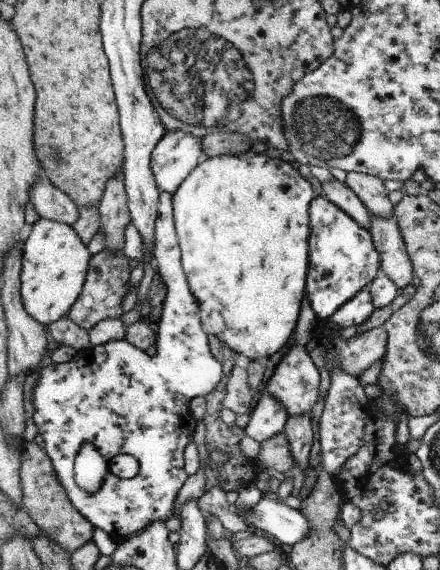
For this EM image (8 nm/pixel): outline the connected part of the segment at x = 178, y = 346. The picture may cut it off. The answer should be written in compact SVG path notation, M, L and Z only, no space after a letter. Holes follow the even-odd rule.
M158 192L158 204L157 204L157 215L154 223L154 232L152 235L152 257L155 259L153 264L155 273L161 279L165 287L165 295L160 305L160 317L157 320L156 334L157 334L157 346L156 352L153 356L147 355L144 351L133 347L130 343L123 340L111 340L110 342L104 343L101 346L84 348L79 350L74 358L66 363L62 364L51 364L41 370L39 370L39 377L36 381L36 385L32 392L32 400L34 405L34 412L32 414L32 420L37 428L37 433L43 440L43 447L46 451L47 457L52 461L53 471L61 484L61 487L65 490L71 505L94 527L99 528L111 535L114 541L121 541L127 538L129 535L135 535L139 531L152 524L153 522L163 522L168 520L174 513L175 498L177 497L179 488L183 485L186 480L186 473L183 470L183 458L182 451L184 447L191 441L191 435L193 427L196 424L196 419L191 416L188 410L188 403L193 397L201 397L207 395L213 388L218 384L218 381L222 376L222 365L210 354L208 350L208 341L206 333L201 327L200 317L198 316L198 303L193 297L193 294L189 291L188 283L186 282L185 274L183 273L182 267L180 266L180 249L177 245L176 233L174 230L172 220L172 203L170 195L167 192ZM82 443L91 443L93 447L101 454L106 456L114 456L118 453L127 453L134 457L138 463L137 473L128 479L120 479L109 471L104 475L102 484L99 486L97 491L93 493L87 493L83 491L74 480L74 473L72 471L72 465L74 464L75 454L79 451Z

